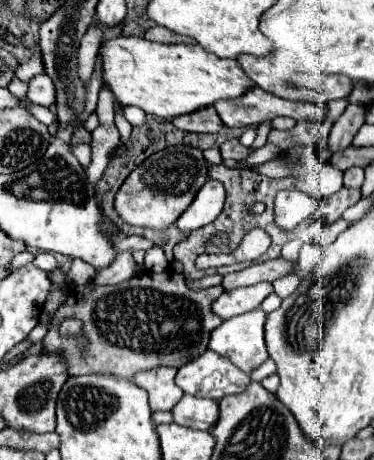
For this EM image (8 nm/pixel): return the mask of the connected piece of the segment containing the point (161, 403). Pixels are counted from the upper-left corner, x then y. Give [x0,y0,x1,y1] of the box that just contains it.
[134,366,182,410]

